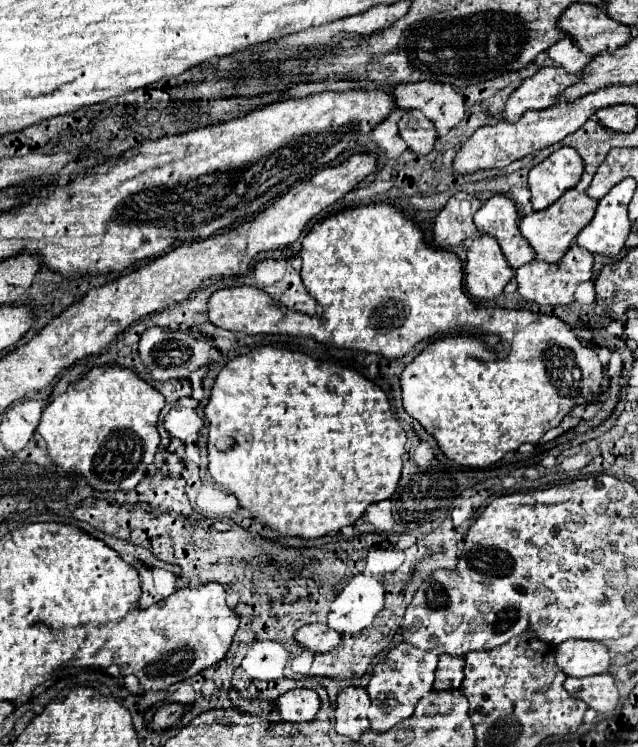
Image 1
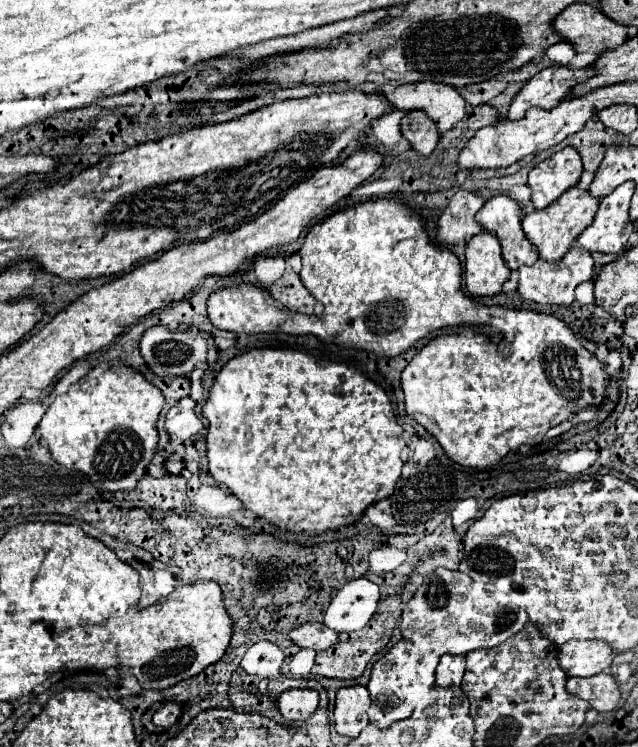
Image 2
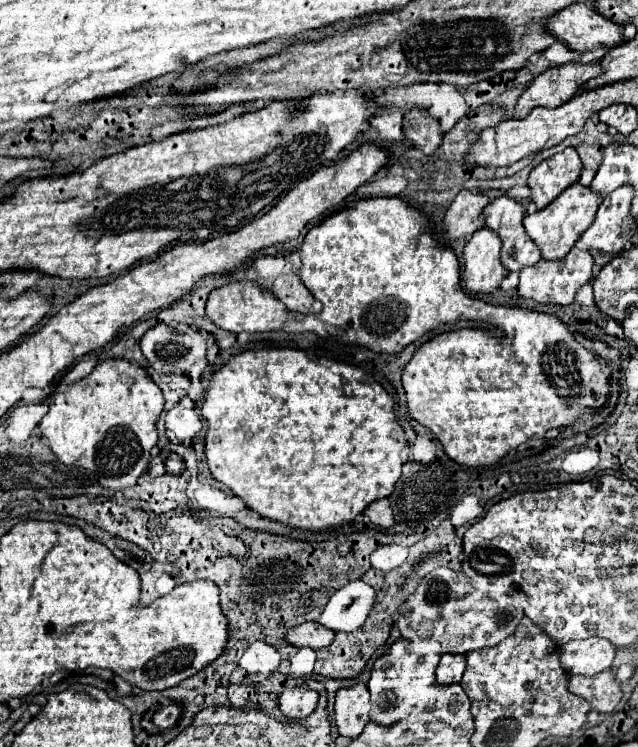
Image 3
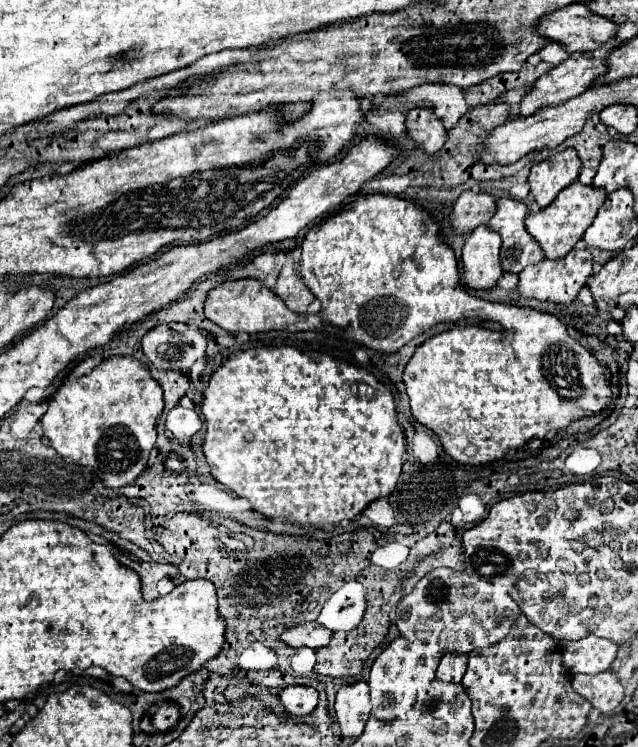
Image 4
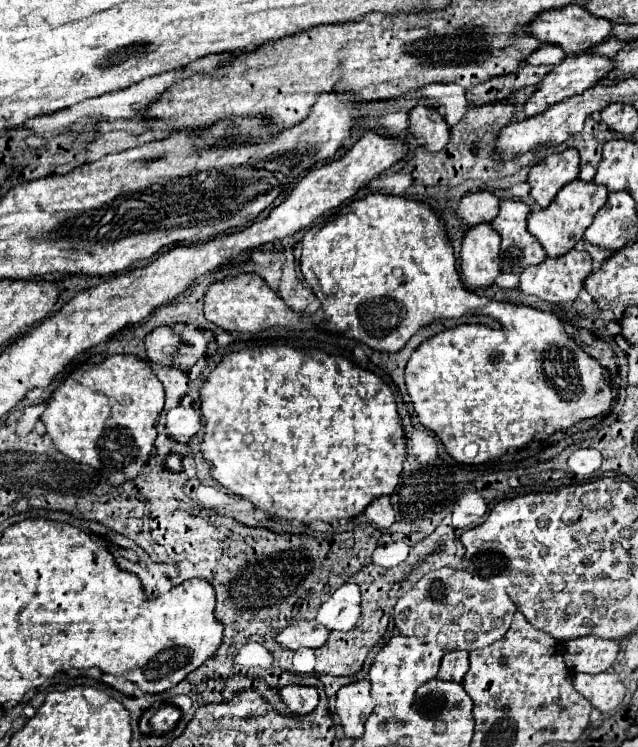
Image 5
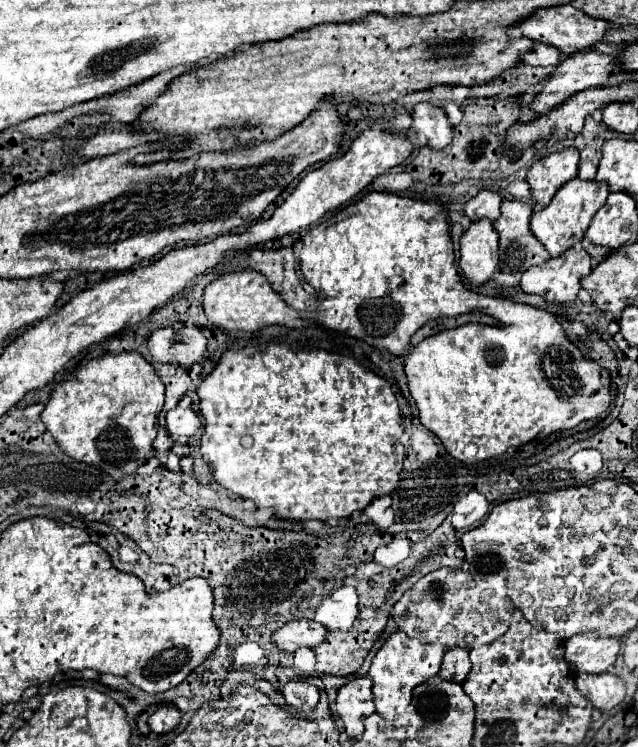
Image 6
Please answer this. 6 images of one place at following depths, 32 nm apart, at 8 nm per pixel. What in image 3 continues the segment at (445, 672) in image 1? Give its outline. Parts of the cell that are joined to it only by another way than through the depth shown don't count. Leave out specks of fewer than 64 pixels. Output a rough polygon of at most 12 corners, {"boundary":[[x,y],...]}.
{"boundary":[[444,654],[436,668],[438,684],[460,684],[466,656]]}

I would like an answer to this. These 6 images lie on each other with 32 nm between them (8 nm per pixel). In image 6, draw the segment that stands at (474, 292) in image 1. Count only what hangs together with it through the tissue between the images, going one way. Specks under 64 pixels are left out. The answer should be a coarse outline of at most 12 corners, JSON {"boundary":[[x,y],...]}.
{"boundary":[[478,220],[460,238],[460,270],[470,284],[498,272],[498,232]]}

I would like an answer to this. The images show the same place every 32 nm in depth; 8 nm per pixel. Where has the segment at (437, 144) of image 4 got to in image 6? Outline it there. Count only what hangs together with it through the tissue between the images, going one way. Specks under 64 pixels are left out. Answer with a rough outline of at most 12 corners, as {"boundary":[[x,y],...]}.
{"boundary":[[420,102],[412,110],[412,132],[428,148],[442,150],[452,126],[440,108]]}

